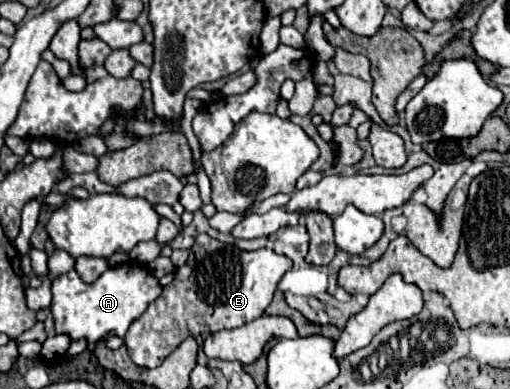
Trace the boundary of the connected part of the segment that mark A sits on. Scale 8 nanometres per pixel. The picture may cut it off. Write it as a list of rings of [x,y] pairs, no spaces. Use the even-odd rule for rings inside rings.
[[[125,262],[117,268],[109,268],[97,282],[85,284],[75,270],[53,280],[53,302],[51,312],[55,318],[55,332],[67,334],[71,340],[85,338],[89,344],[105,342],[109,336],[125,338],[127,328],[137,320],[147,306],[161,294],[159,278],[147,268]]]

